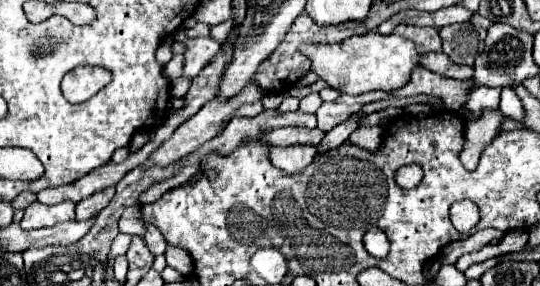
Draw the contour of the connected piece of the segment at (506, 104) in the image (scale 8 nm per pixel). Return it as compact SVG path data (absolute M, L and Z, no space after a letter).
M502 89L500 111L502 111L504 117L510 117L514 121L522 121L524 119L524 107L522 107L520 97L514 93L514 89Z

